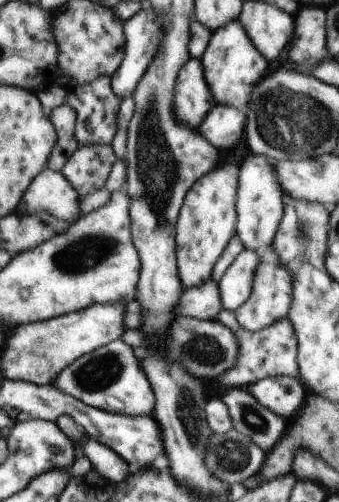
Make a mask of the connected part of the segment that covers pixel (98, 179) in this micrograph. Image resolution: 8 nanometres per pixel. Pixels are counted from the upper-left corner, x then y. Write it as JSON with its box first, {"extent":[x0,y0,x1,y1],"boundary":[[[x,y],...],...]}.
{"extent":[61,145,116,196],"boundary":[[[112,145],[79,146],[61,172],[78,195],[85,196],[105,187],[116,160]]]}

